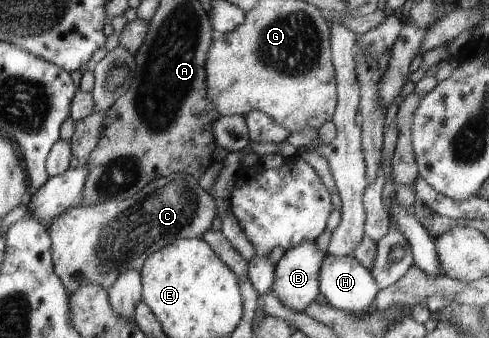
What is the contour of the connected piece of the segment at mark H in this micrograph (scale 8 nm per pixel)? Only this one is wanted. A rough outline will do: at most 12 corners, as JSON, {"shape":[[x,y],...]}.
{"shape":[[326,254],[319,277],[326,304],[358,314],[381,289],[357,258]]}

